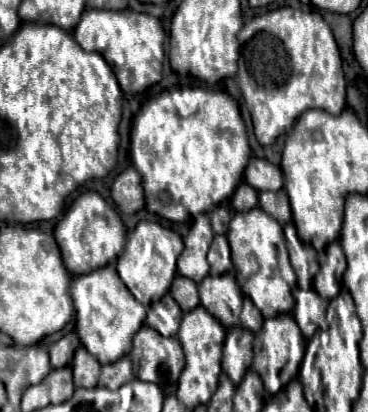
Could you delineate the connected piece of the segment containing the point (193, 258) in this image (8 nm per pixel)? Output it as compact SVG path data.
M199 214L191 220L189 234L185 236L185 250L177 260L177 270L181 276L195 280L197 284L209 274L207 250L213 240L213 230L207 214Z

